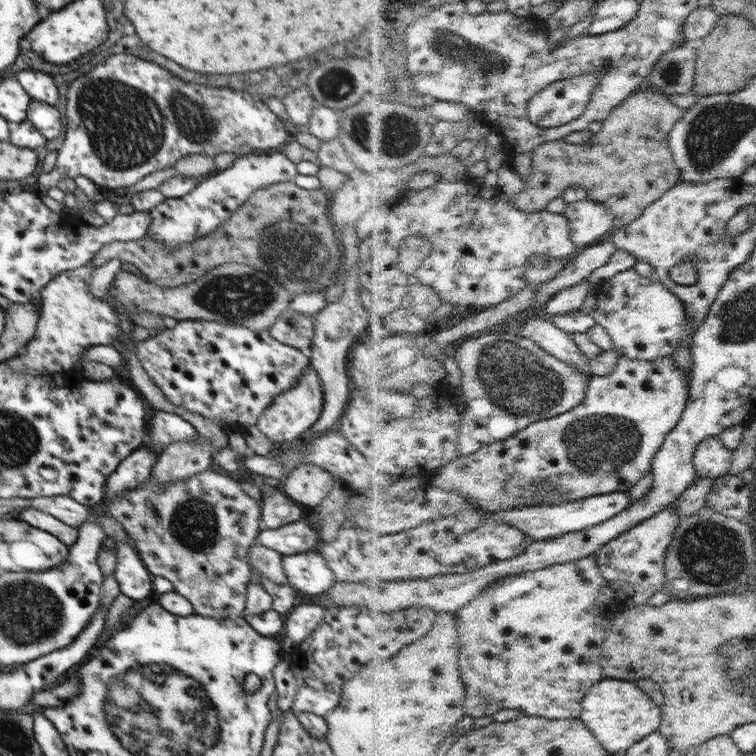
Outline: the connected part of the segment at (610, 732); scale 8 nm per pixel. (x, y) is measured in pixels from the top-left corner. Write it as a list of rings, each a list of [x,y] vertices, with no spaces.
[[[606,677],[585,698],[581,716],[590,730],[602,741],[612,755],[625,754],[635,744],[660,731],[664,720],[663,707],[644,691],[637,680]]]

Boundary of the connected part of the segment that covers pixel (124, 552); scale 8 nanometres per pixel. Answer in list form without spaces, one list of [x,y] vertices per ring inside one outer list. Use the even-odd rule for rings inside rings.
[[[116,542],[116,566],[113,572],[120,592],[132,600],[144,600],[153,592],[151,572],[131,544]]]

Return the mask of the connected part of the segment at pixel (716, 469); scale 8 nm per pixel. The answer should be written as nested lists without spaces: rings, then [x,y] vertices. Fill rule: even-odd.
[[[712,436],[698,445],[695,456],[697,472],[704,477],[722,478],[731,472],[734,458],[734,450],[724,443],[722,436]]]

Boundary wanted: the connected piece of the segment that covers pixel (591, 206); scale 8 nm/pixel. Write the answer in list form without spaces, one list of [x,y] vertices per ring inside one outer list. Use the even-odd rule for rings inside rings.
[[[582,198],[565,209],[570,217],[572,236],[578,247],[586,249],[614,231],[614,211],[604,201]]]

